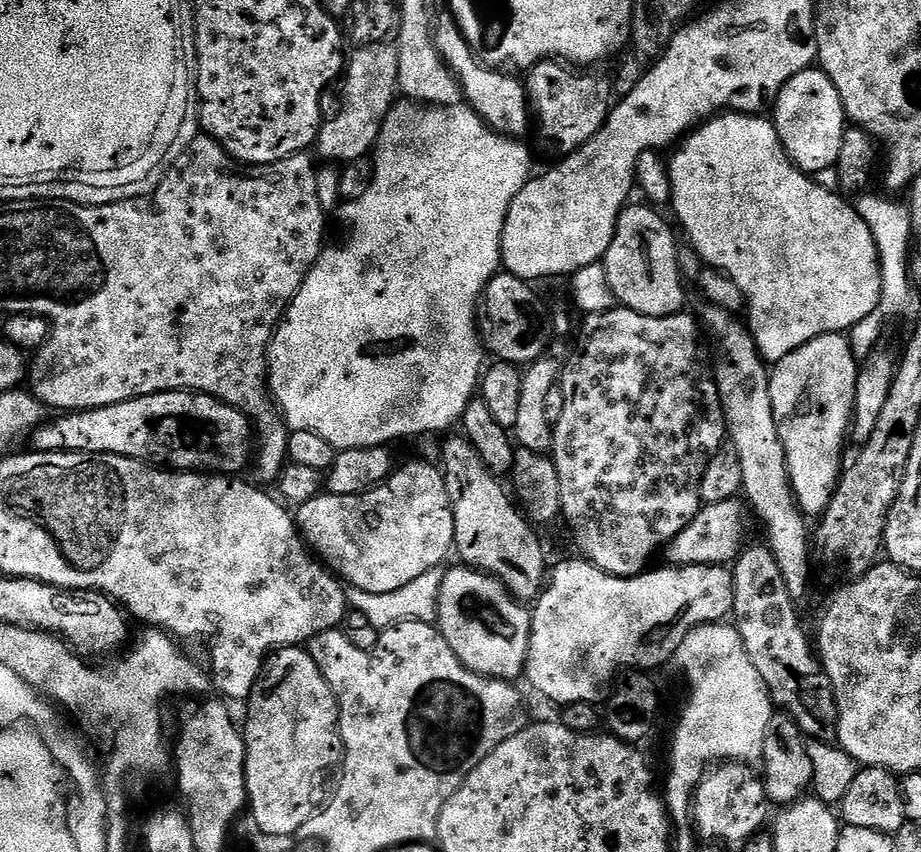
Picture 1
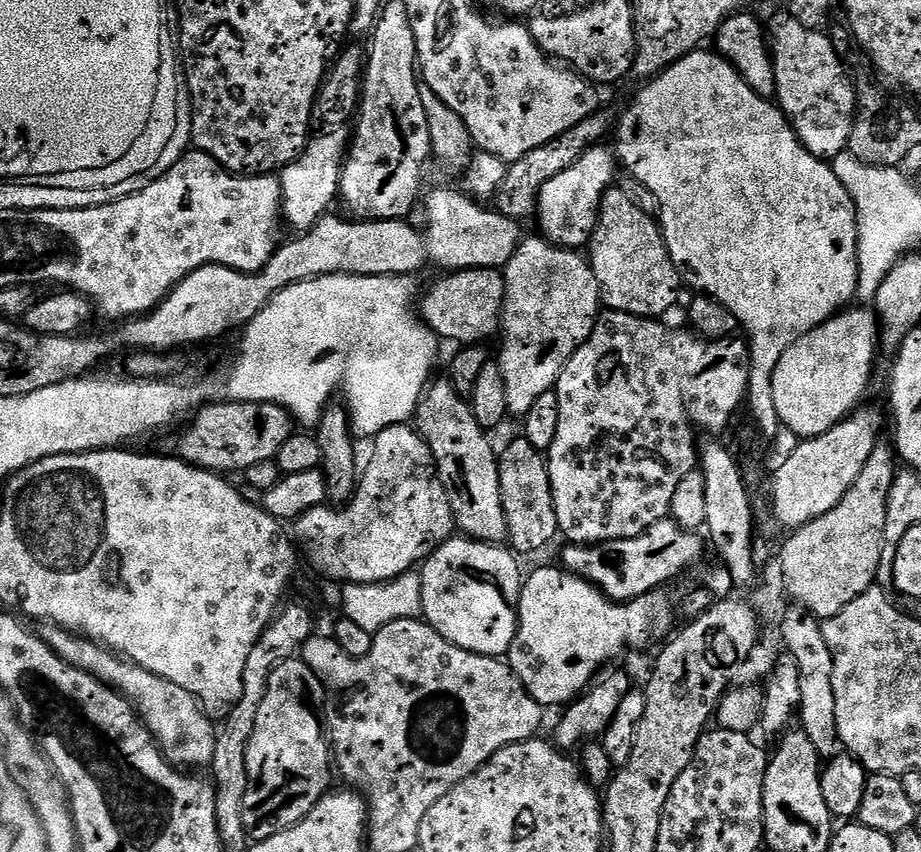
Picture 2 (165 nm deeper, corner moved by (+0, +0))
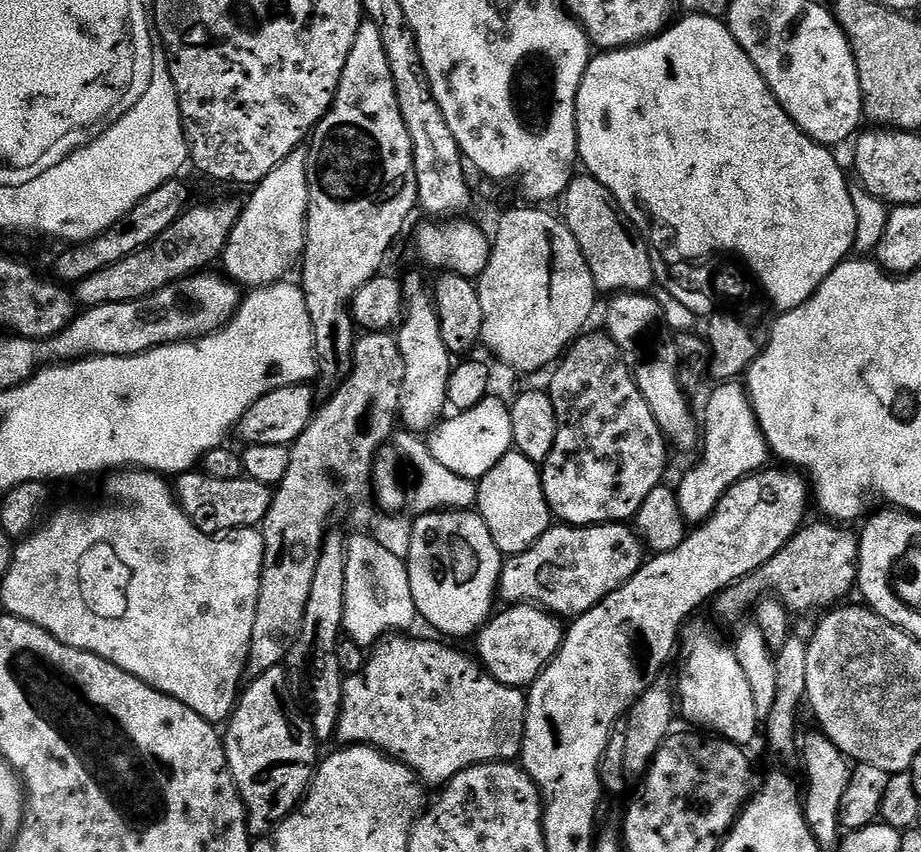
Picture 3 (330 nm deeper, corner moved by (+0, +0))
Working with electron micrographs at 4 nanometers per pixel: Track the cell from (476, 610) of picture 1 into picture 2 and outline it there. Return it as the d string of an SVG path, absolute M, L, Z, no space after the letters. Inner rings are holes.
M471 538L459 539L448 539L438 546L424 560L419 569L422 582L423 619L435 632L442 634L442 638L446 638L462 650L470 650L474 654L483 656L507 657L520 621L520 589L522 587L520 564L507 547L487 544Z

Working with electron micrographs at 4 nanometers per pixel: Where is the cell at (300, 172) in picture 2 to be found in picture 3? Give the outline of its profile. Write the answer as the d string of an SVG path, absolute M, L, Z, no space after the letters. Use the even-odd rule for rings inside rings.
M307 151L291 152L259 184L241 207L240 217L228 239L222 257L223 275L244 290L279 284L304 255L310 186Z

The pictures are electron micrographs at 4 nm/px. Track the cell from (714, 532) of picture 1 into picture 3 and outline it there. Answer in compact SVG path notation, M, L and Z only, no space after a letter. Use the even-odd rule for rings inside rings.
M560 522L549 526L530 550L503 561L498 596L508 606L535 604L557 618L575 618L586 614L598 606L598 602L614 594L614 590L630 582L645 559L646 545L639 531L627 523L590 524L587 528L577 528L575 524Z

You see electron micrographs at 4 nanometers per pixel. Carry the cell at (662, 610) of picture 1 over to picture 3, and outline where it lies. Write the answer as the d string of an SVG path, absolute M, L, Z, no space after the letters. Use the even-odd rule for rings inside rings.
M513 604L503 610L505 612L497 611L476 633L475 655L484 669L498 682L524 690L544 673L545 666L564 645L566 628L551 612L546 612L535 604Z

